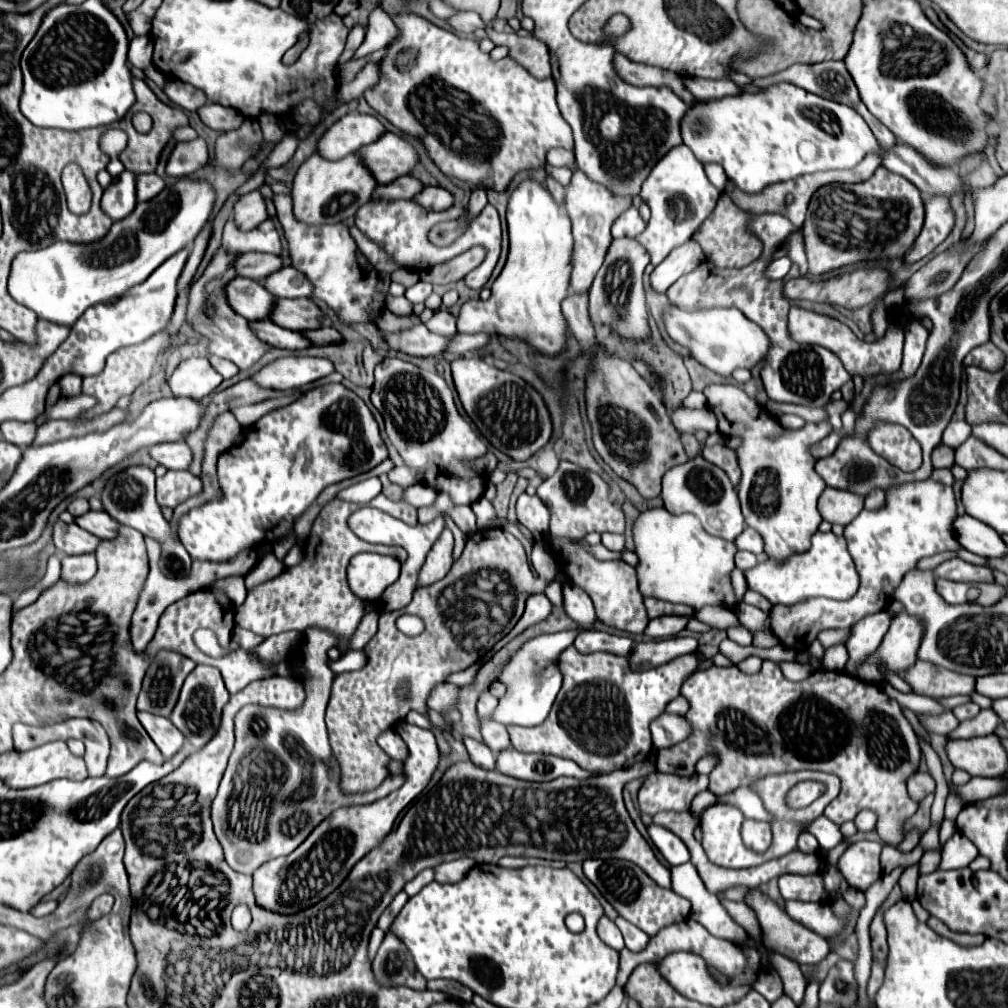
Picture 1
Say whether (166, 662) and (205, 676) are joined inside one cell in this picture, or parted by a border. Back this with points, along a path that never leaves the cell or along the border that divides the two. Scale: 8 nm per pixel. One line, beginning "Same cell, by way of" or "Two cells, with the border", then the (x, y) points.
Two cells, with the border (169, 716), (178, 702), (186, 677), (196, 668), (197, 664)

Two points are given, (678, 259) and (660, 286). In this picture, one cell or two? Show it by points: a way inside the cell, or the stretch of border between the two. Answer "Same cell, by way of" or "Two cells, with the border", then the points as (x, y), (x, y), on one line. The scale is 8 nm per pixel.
Same cell, by way of (667, 273)

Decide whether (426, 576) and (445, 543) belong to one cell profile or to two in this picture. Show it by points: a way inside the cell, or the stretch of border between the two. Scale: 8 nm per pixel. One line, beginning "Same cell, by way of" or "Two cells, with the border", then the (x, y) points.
Same cell, by way of (438, 560)

